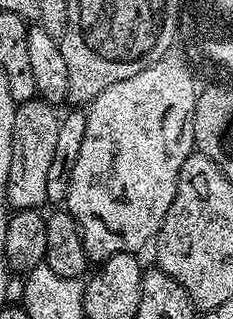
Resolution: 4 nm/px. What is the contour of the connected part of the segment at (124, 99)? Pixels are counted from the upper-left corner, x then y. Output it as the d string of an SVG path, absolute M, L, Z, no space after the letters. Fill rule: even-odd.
M166 61L153 66L147 73L130 80L118 81L118 84L110 84L110 88L103 90L97 98L87 103L86 106L86 132L82 136L82 146L78 148L78 160L74 160L74 168L70 172L70 184L68 185L68 196L66 209L72 219L78 224L84 250L88 253L93 263L99 264L105 258L115 254L136 254L144 245L151 243L160 230L162 220L174 200L174 192L178 188L178 176L182 172L182 164L186 164L188 157L193 154L196 141L194 140L194 108L196 107L196 96L198 85L192 77L192 68L184 69L183 61Z

